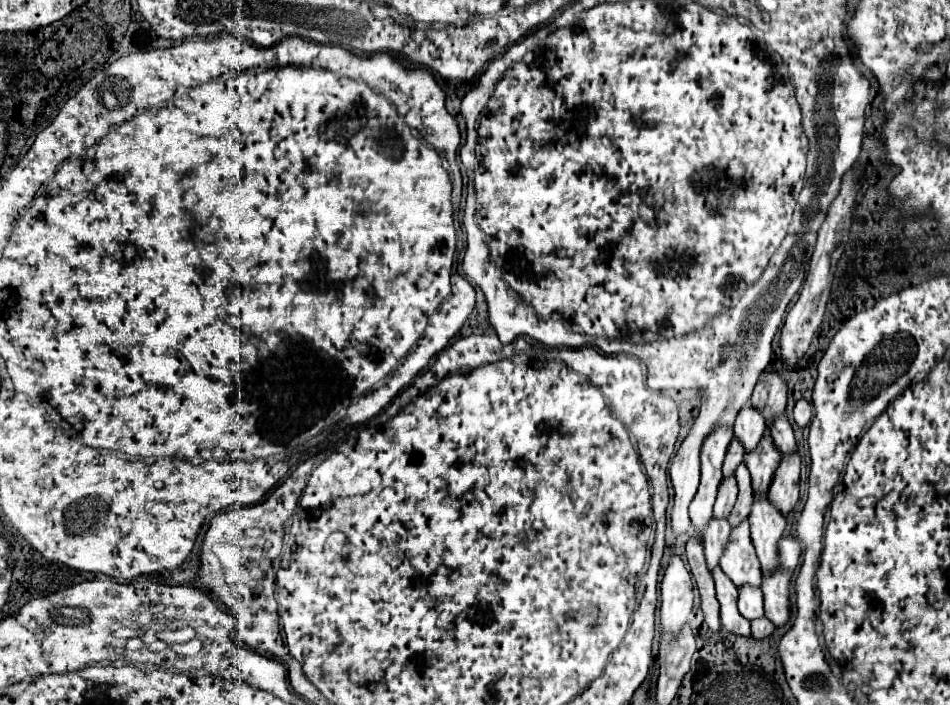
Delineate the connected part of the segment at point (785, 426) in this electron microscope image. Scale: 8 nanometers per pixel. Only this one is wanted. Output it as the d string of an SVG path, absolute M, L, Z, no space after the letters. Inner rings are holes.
M783 415L783 419L779 419L779 423L775 423L775 427L771 427L771 437L775 447L783 453L783 455L791 455L797 451L795 445L795 437L793 437L793 429L787 421L787 417Z

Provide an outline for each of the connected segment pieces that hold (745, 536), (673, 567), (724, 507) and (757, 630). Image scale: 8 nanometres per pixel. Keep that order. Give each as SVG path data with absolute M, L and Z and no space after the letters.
M743 521L739 527L731 531L731 539L721 557L721 569L737 589L745 585L761 587L759 559L755 559L755 547L751 547L751 537L747 527L749 523Z
M673 555L661 581L661 629L679 633L693 607L691 573L679 555Z
M735 477L721 481L717 501L715 501L715 519L727 519L737 499L737 483Z
M761 617L761 619L755 619L755 621L751 623L751 631L753 631L753 637L755 637L757 641L761 641L761 639L771 637L771 635L775 633L775 627L773 627L773 623L769 623L769 619Z

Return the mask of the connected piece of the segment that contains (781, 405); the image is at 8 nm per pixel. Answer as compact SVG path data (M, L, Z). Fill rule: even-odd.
M765 371L759 383L755 385L751 405L761 411L765 425L769 427L777 415L785 413L787 403L787 385L777 375L777 371Z

